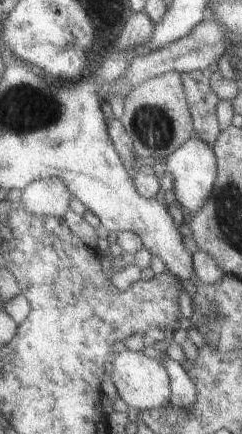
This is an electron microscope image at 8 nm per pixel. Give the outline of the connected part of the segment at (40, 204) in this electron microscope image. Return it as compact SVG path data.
M48 177L23 190L20 203L35 215L63 217L70 209L72 197L74 196L67 182Z

